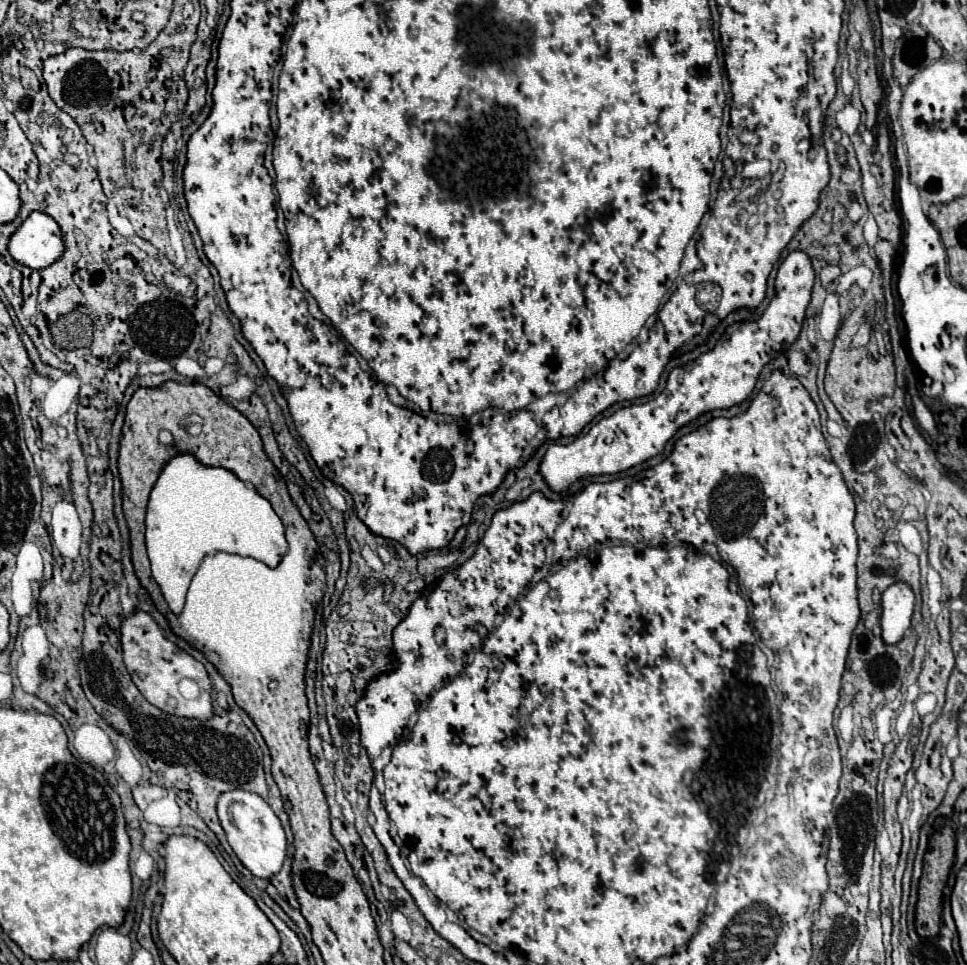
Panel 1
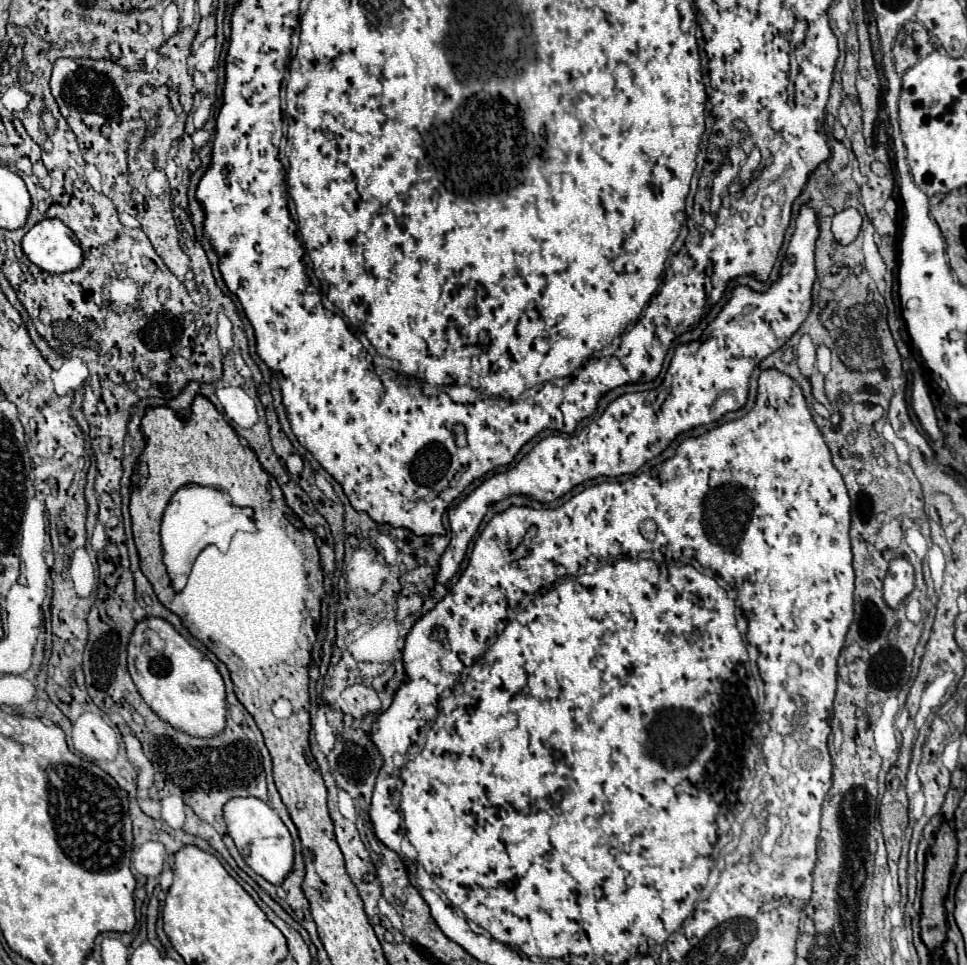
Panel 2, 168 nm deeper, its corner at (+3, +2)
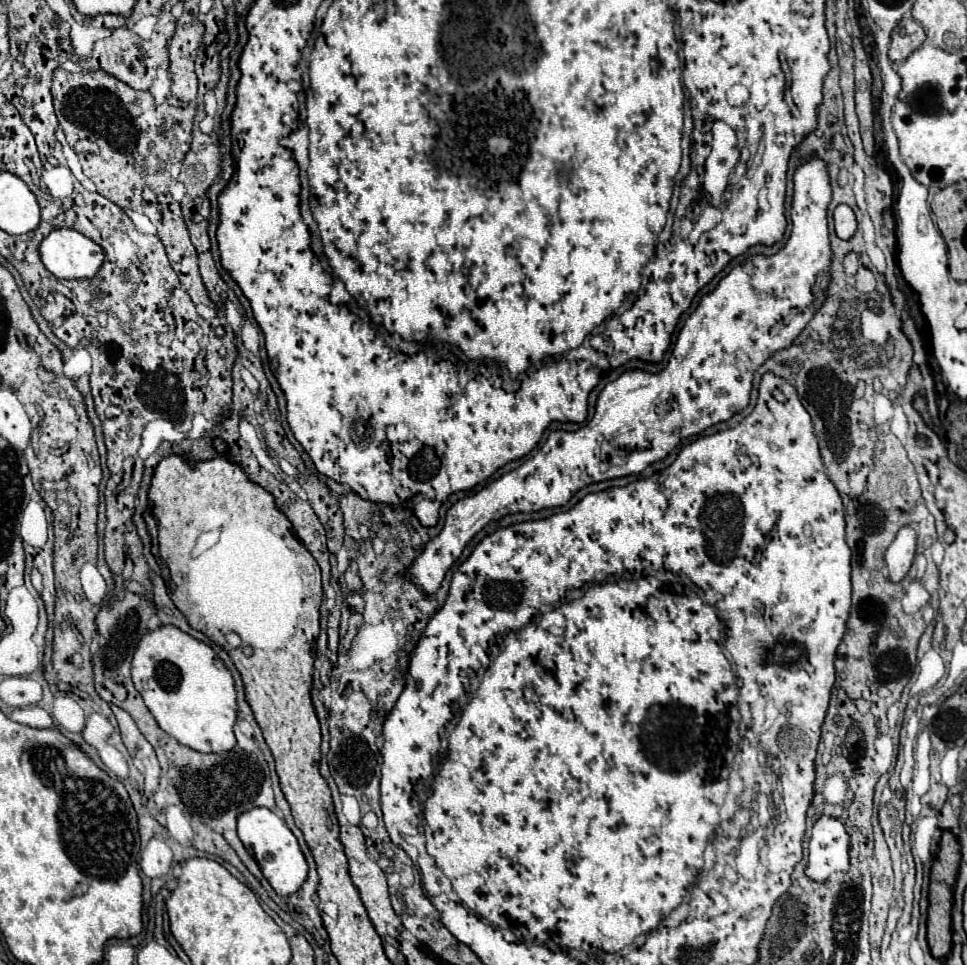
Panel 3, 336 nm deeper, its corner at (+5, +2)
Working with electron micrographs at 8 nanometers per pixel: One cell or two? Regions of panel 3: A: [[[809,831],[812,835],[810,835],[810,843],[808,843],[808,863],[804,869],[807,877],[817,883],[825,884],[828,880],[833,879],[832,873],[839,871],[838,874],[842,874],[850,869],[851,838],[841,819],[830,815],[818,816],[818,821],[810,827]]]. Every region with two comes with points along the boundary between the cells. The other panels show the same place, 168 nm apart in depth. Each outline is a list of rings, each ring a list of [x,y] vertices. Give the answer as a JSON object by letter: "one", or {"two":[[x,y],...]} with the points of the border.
{"A":"one"}

